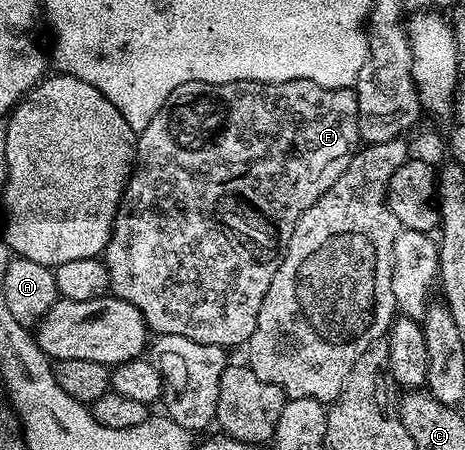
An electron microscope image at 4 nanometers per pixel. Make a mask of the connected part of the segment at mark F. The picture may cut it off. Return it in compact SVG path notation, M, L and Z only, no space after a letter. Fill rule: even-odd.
M294 79L284 83L261 81L229 81L228 83L186 83L173 93L157 109L153 121L137 135L137 166L123 190L119 212L111 227L111 236L101 256L107 270L107 286L110 294L121 301L129 301L143 315L148 328L156 336L176 335L189 337L189 341L201 341L201 345L217 345L224 349L242 348L257 329L257 313L261 301L273 281L273 273L279 268L279 260L286 248L295 223L345 173L352 155L360 142L358 131L358 103L350 87L329 89L313 81Z

